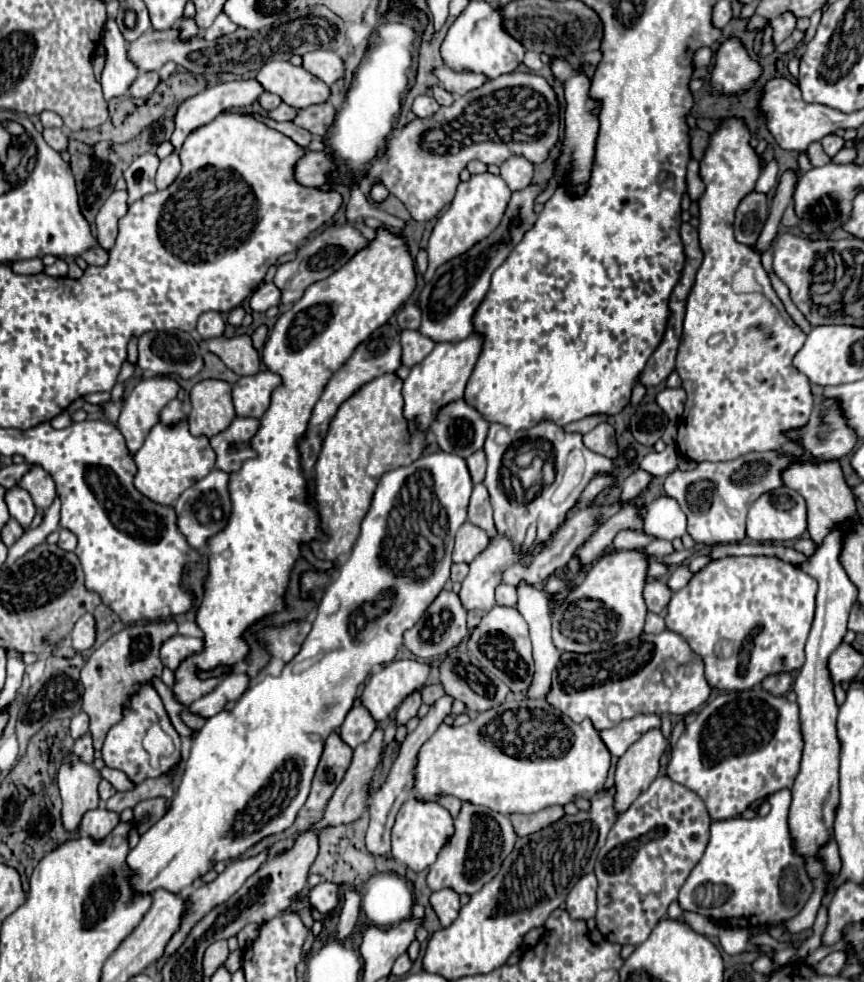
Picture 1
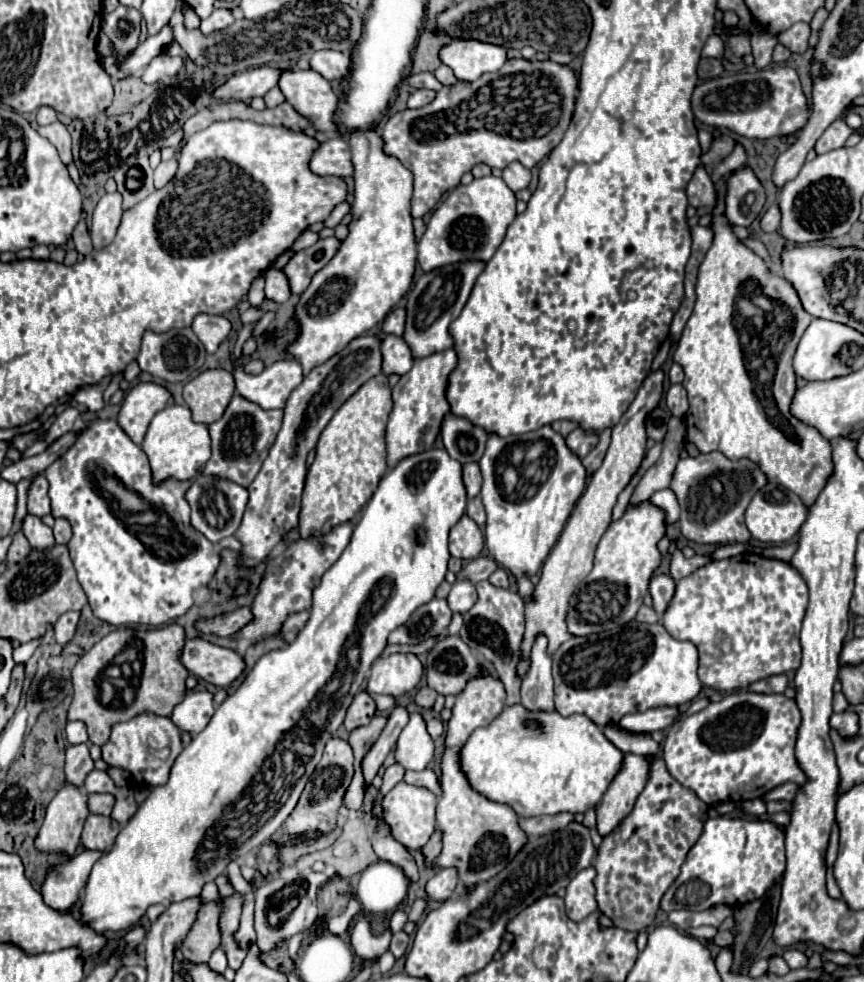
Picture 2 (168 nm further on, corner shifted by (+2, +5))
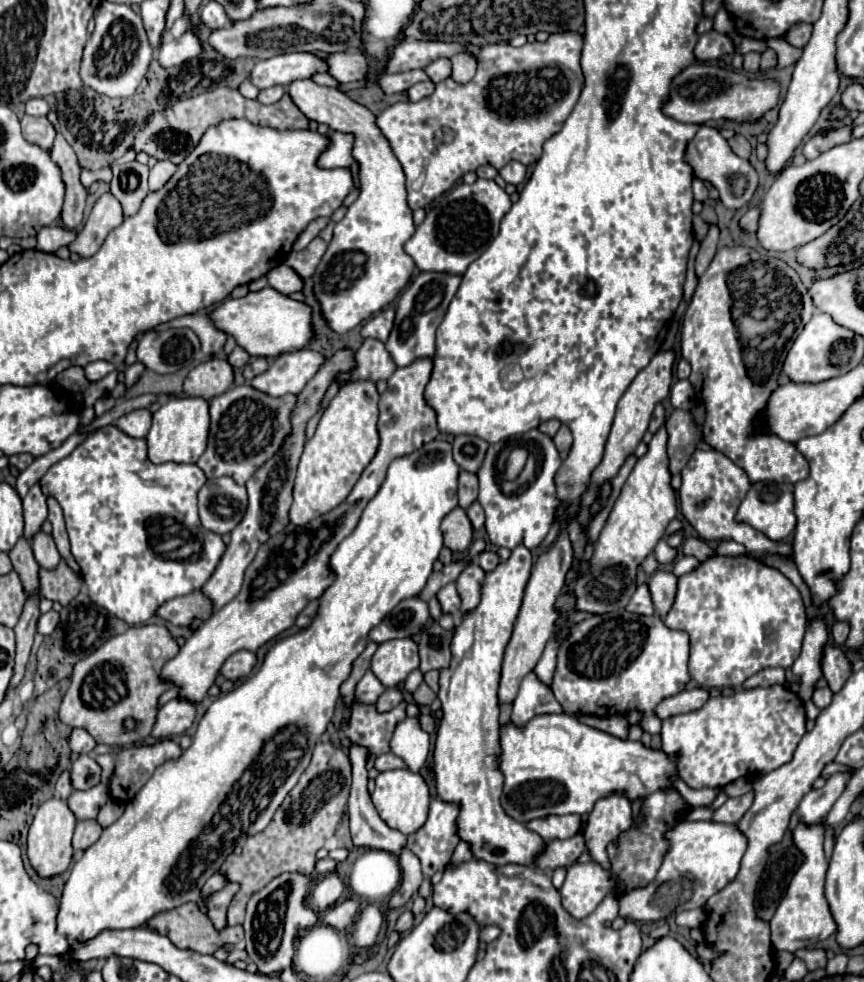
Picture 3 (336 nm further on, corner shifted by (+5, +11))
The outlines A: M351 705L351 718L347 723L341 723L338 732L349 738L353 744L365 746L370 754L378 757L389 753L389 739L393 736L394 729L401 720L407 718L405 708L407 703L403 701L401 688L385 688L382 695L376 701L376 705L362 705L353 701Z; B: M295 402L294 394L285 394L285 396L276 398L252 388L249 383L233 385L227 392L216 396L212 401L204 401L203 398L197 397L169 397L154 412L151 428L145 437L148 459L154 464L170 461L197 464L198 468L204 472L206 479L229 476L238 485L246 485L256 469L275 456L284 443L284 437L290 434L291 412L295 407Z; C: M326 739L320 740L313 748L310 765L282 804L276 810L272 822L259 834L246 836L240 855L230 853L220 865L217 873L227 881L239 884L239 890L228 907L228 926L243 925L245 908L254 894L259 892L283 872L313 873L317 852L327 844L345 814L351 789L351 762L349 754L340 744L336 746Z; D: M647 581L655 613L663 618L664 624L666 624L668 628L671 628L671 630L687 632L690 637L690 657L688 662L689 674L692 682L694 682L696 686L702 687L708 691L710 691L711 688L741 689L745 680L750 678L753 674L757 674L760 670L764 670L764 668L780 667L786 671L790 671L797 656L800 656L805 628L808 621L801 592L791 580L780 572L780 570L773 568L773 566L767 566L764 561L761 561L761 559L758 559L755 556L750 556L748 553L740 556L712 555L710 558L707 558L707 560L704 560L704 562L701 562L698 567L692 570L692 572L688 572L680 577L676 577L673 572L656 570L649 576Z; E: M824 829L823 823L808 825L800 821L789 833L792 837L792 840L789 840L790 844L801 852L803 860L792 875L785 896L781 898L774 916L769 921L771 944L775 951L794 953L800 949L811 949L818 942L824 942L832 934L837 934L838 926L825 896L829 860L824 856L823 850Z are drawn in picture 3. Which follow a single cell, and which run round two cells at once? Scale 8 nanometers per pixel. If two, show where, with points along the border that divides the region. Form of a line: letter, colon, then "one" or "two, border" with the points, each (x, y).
A: two, border (403, 701), (383, 713), (379, 713), (375, 709), (375, 705)
B: two, border (209, 401), (209, 425), (206, 447), (197, 459), (197, 463)
C: one
D: two, border (678, 577), (673, 603), (663, 618)
E: one

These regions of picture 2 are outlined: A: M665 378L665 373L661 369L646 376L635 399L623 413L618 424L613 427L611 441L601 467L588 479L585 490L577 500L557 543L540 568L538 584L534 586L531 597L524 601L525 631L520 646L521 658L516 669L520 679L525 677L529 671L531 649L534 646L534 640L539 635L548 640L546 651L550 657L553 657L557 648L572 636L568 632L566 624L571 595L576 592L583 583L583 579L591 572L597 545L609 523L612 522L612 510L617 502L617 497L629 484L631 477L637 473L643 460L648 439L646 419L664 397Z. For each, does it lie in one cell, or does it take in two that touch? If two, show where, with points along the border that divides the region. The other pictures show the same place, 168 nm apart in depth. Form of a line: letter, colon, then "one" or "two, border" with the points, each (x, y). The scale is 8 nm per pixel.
A: one

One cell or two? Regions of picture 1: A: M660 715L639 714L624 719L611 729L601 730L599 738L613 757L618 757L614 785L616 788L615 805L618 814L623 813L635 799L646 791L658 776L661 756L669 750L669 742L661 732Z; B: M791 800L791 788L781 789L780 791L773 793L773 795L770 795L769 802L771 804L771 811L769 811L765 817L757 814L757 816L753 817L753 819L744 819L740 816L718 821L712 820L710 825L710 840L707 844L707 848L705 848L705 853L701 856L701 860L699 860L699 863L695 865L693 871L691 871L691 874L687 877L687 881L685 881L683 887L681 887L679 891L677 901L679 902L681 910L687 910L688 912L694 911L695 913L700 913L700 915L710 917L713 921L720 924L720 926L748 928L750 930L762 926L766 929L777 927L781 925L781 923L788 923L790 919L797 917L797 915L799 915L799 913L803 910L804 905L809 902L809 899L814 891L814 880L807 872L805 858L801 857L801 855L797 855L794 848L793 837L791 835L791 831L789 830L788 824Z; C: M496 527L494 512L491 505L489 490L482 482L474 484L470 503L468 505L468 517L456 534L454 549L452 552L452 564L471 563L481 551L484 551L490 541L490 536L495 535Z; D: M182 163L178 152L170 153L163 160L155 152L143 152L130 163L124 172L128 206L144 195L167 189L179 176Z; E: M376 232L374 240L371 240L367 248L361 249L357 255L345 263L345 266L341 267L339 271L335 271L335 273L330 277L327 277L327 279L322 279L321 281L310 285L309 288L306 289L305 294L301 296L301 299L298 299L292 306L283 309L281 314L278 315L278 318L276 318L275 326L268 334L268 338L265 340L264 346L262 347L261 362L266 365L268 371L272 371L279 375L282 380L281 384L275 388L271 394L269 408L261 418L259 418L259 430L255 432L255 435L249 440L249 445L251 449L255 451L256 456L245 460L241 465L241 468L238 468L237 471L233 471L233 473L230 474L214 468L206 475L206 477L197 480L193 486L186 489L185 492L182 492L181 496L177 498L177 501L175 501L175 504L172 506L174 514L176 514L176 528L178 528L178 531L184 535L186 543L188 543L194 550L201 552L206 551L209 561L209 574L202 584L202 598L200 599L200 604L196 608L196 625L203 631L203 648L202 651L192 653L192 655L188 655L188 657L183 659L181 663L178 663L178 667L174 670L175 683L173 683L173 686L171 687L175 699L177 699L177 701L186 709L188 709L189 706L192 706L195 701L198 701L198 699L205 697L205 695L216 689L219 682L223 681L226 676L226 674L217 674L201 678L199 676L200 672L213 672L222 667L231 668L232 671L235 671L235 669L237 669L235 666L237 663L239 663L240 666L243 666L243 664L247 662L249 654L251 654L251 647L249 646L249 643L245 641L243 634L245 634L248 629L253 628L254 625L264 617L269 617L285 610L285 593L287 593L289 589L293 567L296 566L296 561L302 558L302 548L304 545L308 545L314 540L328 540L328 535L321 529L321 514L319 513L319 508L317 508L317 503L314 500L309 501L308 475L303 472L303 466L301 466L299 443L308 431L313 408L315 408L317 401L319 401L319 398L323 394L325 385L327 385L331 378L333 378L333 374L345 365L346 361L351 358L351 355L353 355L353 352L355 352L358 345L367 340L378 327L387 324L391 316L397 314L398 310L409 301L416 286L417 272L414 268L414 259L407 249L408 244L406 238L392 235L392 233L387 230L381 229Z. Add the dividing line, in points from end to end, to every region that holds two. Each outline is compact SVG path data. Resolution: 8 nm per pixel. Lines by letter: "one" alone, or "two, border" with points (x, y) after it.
A: two, border (659, 728), (653, 727), (647, 730), (618, 757)
B: one
C: two, border (467, 520), (480, 526), (489, 536)
D: two, border (160, 160), (154, 179), (157, 190)
E: two, border (229, 474), (227, 482), (230, 501), (228, 518), (225, 524), (207, 539), (206, 551)

